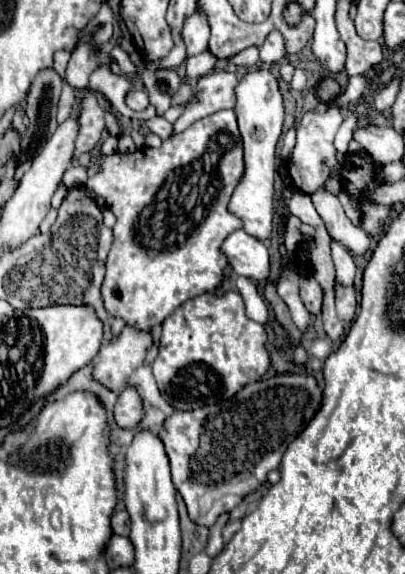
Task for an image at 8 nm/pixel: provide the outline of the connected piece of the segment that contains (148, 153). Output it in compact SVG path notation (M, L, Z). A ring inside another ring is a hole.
M232 109L218 111L216 115L192 123L184 133L164 141L160 149L146 147L134 153L114 153L102 159L96 155L94 163L100 165L100 173L88 179L86 185L96 195L102 195L108 209L118 217L102 283L104 307L112 317L120 317L126 325L140 331L152 331L184 301L222 287L228 263L220 245L232 231L242 227L240 219L226 209L228 199L244 173L242 143Z

